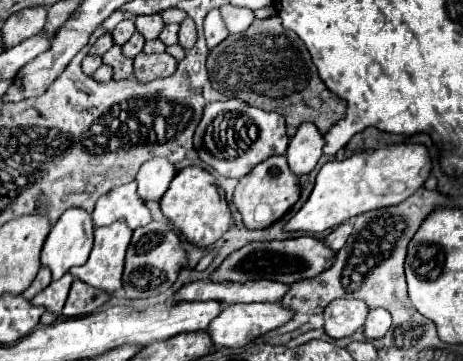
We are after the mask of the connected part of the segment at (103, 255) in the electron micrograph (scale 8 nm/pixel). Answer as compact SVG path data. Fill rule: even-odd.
M126 221L98 227L88 261L80 267L72 267L70 273L96 289L104 289L108 293L118 291L122 287L124 255L130 239L132 229L126 225Z

